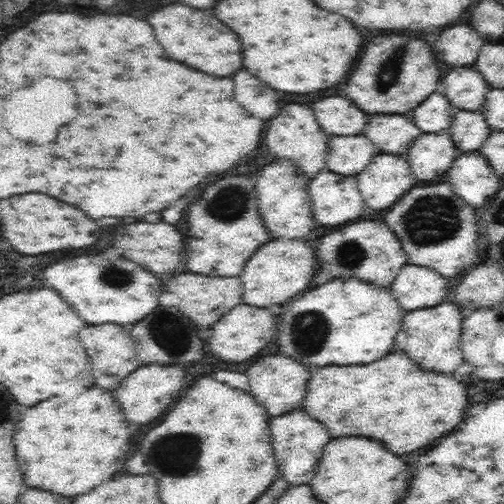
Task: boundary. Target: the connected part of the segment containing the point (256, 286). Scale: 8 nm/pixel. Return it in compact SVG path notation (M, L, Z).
M271 236L261 244L246 261L240 274L244 303L254 306L268 306L295 298L313 285L318 270L319 258L314 246L304 238Z

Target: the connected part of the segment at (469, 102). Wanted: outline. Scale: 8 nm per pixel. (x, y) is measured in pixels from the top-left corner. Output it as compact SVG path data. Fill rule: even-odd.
M474 64L452 66L444 76L446 96L461 109L480 109L491 87Z

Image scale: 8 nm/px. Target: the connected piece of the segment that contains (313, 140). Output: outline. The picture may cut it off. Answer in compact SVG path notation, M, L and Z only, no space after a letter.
M290 102L286 104L270 122L266 128L266 144L276 152L278 157L286 157L298 162L300 171L304 171L312 178L319 170L326 168L329 134L320 125L314 110L306 104Z

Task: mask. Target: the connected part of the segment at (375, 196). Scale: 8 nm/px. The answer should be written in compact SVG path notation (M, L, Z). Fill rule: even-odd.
M386 152L374 156L356 177L367 210L392 206L401 194L419 182L406 156Z

